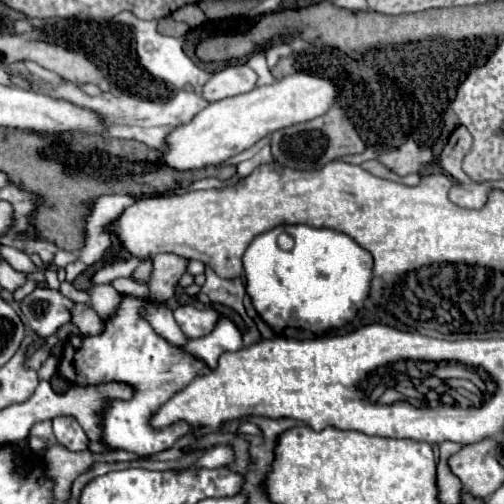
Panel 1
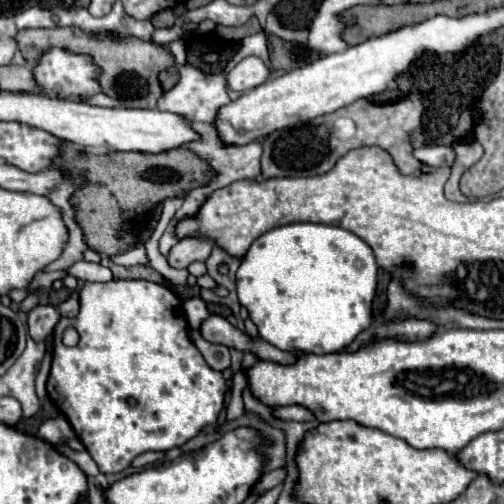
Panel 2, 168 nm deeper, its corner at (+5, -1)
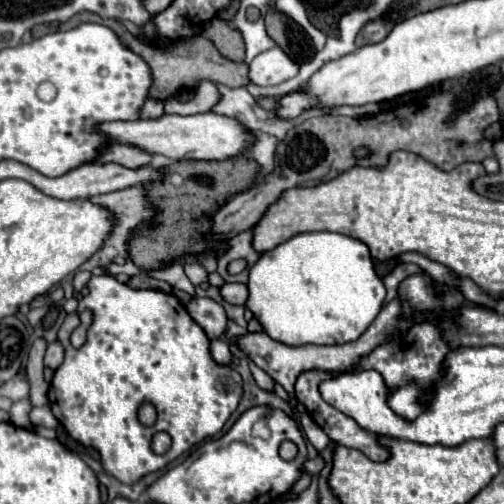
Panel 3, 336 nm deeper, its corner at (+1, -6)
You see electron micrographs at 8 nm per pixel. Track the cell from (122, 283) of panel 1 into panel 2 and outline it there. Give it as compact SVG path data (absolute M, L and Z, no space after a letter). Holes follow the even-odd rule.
M76 262L72 268L68 268L70 276L76 276L82 282L108 282L112 280L110 268L94 262Z

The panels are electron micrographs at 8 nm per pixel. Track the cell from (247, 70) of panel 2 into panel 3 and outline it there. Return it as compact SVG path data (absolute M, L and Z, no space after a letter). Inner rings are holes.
M272 47L260 53L248 65L248 79L260 87L278 85L294 77L296 73L298 73L298 65L280 47Z

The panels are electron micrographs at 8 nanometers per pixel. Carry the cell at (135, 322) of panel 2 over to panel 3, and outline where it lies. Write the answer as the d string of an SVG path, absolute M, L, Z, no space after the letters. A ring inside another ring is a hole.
M112 275L92 277L88 281L88 295L78 303L78 311L92 311L88 339L80 349L72 349L68 337L80 325L78 315L66 315L58 329L58 341L64 347L64 361L56 369L48 399L56 419L64 425L68 435L84 447L94 447L100 453L102 467L120 483L136 483L142 475L152 473L174 461L192 445L216 435L228 417L236 411L242 397L242 379L232 367L214 363L208 351L208 337L188 315L186 307L172 295L158 289L132 289ZM150 401L158 409L158 425L144 427L138 421L138 407ZM166 431L172 437L172 447L164 455L154 455L150 449L152 435Z

